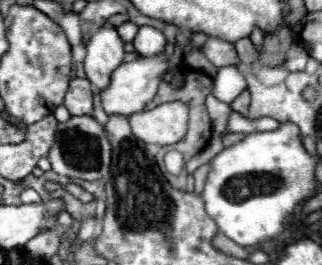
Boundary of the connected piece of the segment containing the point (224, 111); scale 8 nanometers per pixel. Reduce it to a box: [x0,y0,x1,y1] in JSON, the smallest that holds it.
[206,94,232,138]

